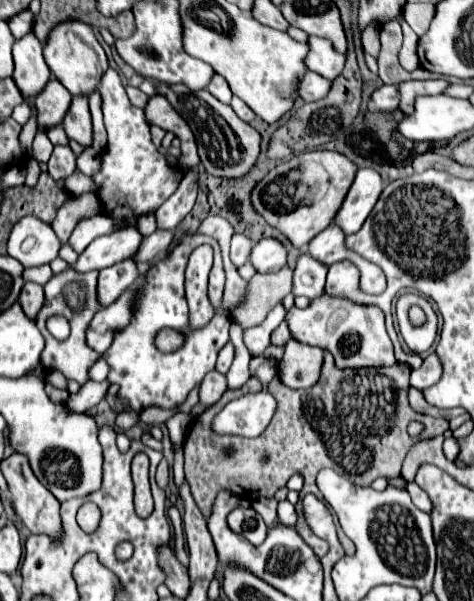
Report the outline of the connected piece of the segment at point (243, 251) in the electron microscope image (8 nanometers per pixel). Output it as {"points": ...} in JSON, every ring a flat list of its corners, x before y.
{"points":[[233,235,231,239,231,261,235,267,249,261,249,251,253,247,253,241,245,235]]}

